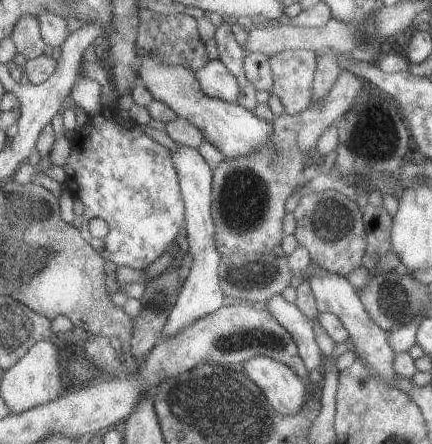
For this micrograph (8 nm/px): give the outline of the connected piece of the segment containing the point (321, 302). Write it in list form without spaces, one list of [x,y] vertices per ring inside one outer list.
[[[315,268],[307,279],[312,287],[317,307],[321,312],[331,312],[337,315],[343,325],[349,330],[350,338],[356,345],[355,351],[364,359],[372,369],[372,374],[383,380],[388,386],[392,385],[392,357],[394,353],[386,340],[386,331],[382,330],[369,315],[368,309],[361,301],[356,287],[345,277],[334,274],[325,268]]]

